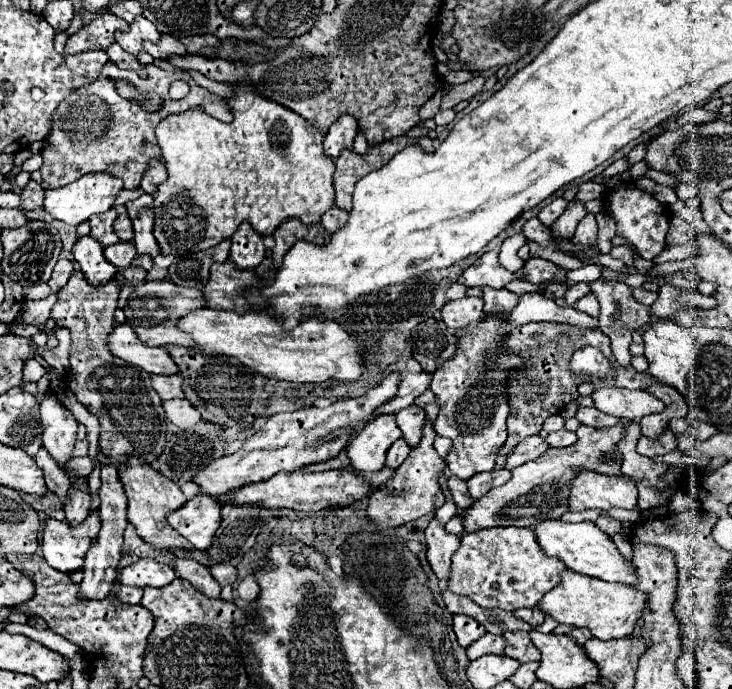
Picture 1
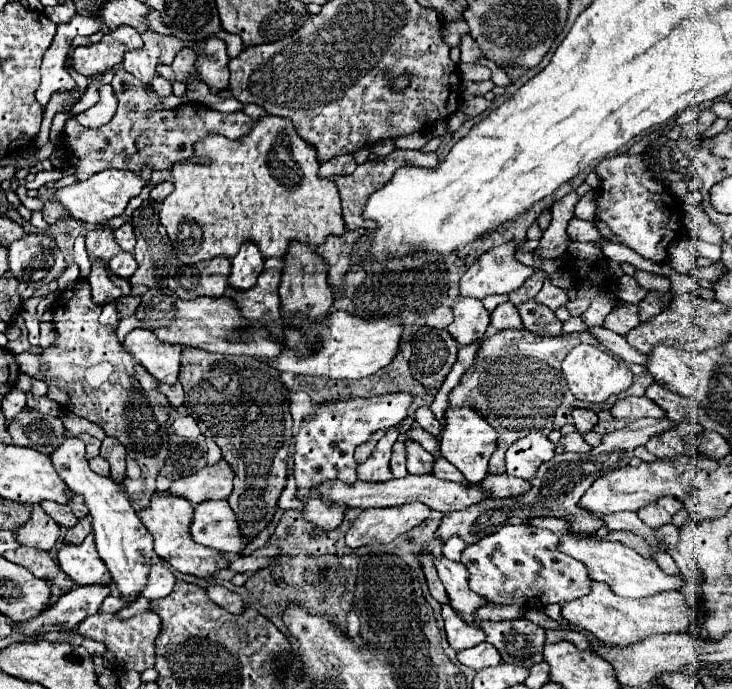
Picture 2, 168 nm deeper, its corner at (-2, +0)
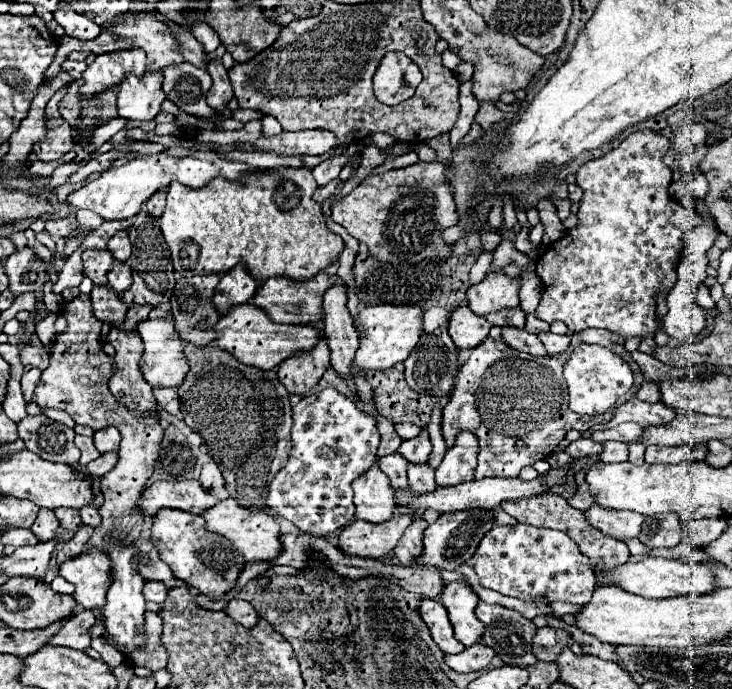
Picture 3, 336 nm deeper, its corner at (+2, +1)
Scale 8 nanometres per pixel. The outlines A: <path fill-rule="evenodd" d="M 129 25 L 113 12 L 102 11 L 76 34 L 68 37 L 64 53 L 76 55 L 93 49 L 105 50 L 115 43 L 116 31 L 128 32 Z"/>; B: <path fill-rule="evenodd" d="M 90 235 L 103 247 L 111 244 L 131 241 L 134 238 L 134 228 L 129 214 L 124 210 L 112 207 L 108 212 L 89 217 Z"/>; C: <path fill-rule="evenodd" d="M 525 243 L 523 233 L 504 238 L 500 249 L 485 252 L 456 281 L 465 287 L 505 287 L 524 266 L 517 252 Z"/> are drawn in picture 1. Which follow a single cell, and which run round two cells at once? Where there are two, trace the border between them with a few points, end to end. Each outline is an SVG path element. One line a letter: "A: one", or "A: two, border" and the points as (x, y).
A: one
B: two, border (119, 210), (113, 222), (113, 230), (119, 241)
C: two, border (500, 249), (497, 259), (507, 269), (515, 273)

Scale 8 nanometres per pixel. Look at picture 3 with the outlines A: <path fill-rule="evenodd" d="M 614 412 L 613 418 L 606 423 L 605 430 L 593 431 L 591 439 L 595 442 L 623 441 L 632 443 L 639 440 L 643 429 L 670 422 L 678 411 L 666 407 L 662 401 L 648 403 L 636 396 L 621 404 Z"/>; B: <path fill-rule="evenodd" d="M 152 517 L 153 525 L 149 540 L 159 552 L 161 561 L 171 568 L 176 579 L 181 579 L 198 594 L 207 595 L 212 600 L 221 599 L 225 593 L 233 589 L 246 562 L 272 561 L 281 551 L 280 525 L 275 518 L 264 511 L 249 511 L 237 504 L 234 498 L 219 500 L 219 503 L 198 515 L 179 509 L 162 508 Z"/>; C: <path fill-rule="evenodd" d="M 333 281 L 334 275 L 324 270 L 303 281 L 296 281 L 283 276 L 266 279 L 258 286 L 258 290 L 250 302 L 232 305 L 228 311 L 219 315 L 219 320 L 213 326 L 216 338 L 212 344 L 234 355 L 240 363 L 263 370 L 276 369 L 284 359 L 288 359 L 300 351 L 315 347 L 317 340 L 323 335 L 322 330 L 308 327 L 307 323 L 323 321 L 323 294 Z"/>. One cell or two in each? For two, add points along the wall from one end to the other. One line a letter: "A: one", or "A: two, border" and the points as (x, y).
A: two, border (607, 428), (625, 421), (634, 421), (643, 428)
B: two, border (200, 514), (204, 527), (208, 531), (221, 534), (226, 538), (245, 562)
C: two, border (249, 302), (257, 306), (275, 322), (306, 324)

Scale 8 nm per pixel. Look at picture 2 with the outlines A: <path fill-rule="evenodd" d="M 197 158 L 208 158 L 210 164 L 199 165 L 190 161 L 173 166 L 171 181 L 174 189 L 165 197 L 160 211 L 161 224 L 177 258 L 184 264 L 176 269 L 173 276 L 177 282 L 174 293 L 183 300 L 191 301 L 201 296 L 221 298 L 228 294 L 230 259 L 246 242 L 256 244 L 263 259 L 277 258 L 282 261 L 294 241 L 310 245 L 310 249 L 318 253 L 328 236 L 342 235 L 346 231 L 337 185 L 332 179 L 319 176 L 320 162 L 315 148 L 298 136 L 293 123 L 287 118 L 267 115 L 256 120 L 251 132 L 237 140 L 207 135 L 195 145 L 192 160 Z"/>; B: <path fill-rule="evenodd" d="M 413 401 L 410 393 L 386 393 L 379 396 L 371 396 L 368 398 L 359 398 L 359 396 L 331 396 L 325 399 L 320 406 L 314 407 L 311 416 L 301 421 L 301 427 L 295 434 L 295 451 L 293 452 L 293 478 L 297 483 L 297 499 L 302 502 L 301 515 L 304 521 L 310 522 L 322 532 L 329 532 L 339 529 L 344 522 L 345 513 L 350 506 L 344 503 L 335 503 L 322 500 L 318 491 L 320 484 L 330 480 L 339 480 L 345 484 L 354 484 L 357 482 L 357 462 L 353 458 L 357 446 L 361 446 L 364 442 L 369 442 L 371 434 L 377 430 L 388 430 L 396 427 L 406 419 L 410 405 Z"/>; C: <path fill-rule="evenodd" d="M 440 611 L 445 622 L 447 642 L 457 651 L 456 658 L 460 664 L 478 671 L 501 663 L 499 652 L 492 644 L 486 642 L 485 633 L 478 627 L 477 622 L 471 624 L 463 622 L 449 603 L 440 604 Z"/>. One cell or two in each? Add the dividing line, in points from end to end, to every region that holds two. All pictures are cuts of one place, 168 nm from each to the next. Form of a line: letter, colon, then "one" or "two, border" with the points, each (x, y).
A: two, border (229, 259), (225, 255), (217, 255), (208, 260), (184, 265)
B: one
C: two, border (485, 641), (483, 640), (473, 647), (466, 647), (457, 651)

